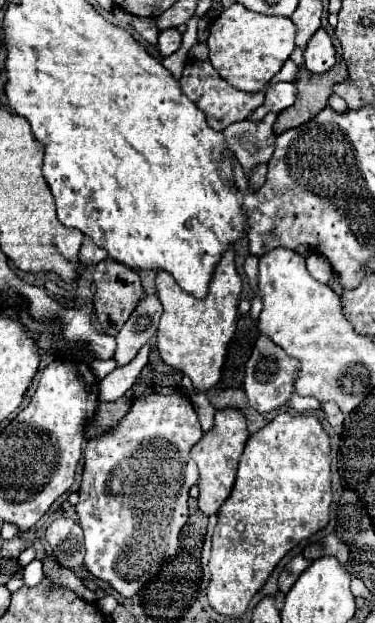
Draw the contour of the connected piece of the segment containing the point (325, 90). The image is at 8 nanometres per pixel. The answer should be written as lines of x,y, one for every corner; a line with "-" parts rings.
340,49
336,55
336,65
332,69
328,69
322,75
310,75
306,77
304,67
298,73
296,79
296,103
288,109
284,109
282,113
278,113
278,119
274,123
274,133
280,135
292,127
298,127
302,123
306,123
308,119
312,119
314,115
318,115
318,111
322,111
328,105
328,97
332,95
332,87
340,81
344,81
348,75
346,63
340,56

